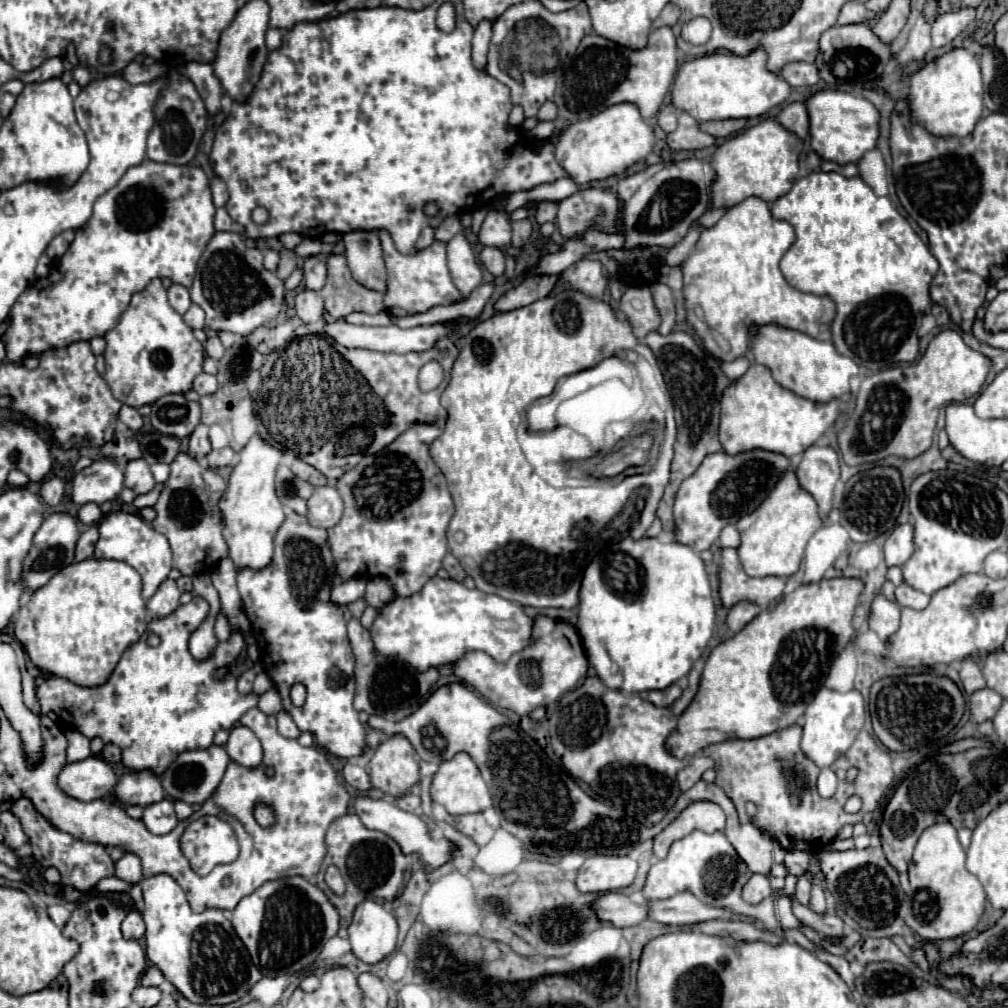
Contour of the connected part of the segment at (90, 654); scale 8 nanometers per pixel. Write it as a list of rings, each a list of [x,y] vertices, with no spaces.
[[[89,558],[59,570],[45,586],[31,594],[31,600],[15,618],[15,638],[23,644],[31,662],[53,676],[69,678],[77,686],[101,686],[113,674],[121,654],[145,632],[145,600],[141,598],[141,576],[125,562]]]

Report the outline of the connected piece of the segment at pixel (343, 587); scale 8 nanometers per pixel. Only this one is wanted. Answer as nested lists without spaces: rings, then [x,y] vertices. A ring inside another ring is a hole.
[[[353,578],[347,582],[341,582],[339,586],[333,586],[331,590],[331,600],[335,604],[345,606],[349,602],[355,602],[365,594],[365,580],[363,578]]]

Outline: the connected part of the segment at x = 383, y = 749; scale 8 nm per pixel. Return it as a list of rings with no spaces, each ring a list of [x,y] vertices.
[[[399,734],[383,742],[369,762],[371,786],[393,798],[405,796],[419,784],[419,764],[413,754],[413,746]]]

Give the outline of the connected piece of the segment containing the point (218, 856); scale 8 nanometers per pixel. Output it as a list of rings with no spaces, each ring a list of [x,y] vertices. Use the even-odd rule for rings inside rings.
[[[203,816],[187,826],[181,848],[199,876],[207,876],[217,864],[233,862],[239,854],[233,828],[215,816]]]

